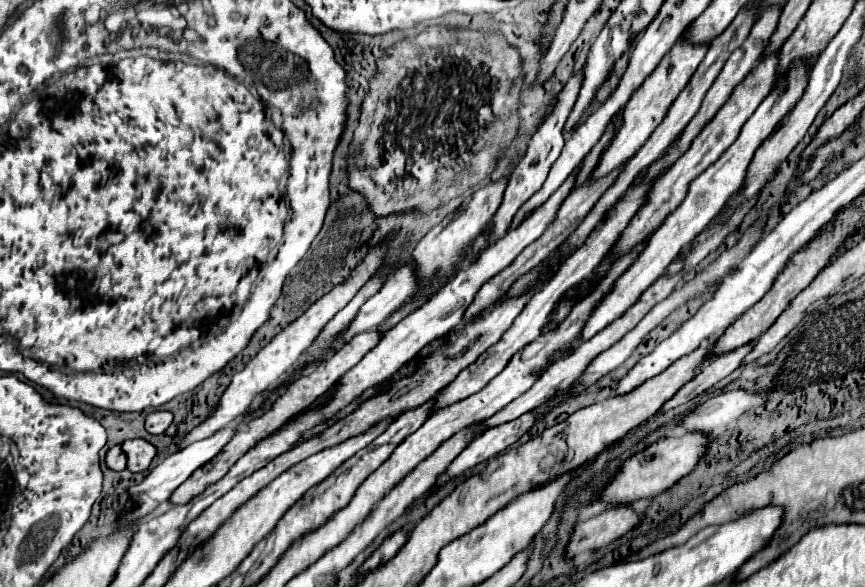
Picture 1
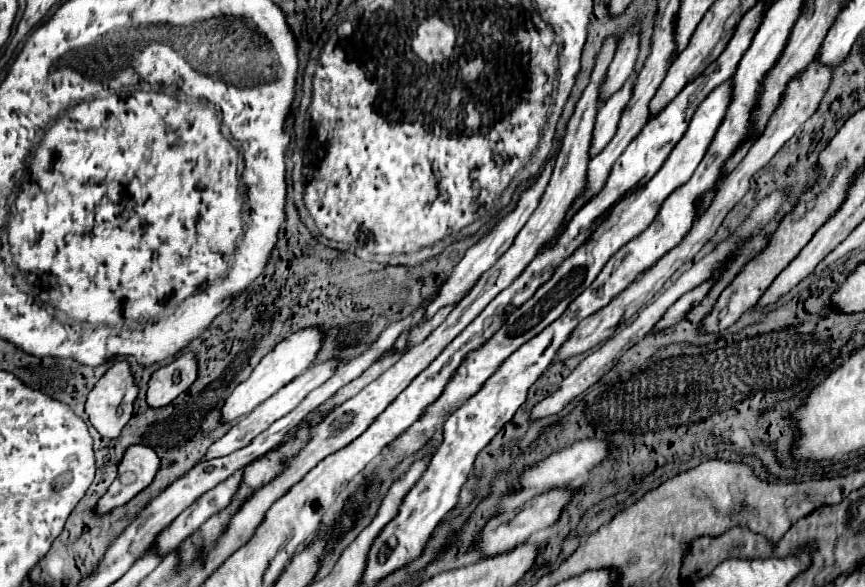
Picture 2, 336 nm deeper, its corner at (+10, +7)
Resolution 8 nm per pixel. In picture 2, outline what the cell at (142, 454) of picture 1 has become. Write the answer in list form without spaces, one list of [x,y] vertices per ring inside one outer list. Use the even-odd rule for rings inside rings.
[[[133,445],[127,449],[119,475],[107,489],[107,493],[97,501],[93,513],[107,515],[113,509],[129,503],[139,491],[143,491],[155,477],[159,469],[159,457],[147,445]]]

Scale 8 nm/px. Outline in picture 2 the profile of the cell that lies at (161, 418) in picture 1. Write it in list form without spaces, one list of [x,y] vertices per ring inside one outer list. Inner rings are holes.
[[[181,353],[169,365],[153,371],[147,383],[147,403],[151,407],[165,407],[177,395],[181,395],[197,379],[197,357],[195,353]]]

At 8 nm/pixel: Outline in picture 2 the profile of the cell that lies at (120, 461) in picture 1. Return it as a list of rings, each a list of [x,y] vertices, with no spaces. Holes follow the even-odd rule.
[[[117,361],[113,367],[107,369],[107,373],[95,383],[95,387],[91,389],[87,401],[85,401],[85,413],[89,415],[91,425],[103,435],[103,437],[117,437],[121,433],[121,429],[127,425],[127,421],[133,415],[133,405],[135,399],[139,395],[139,387],[137,381],[131,373],[131,365],[129,361]]]

